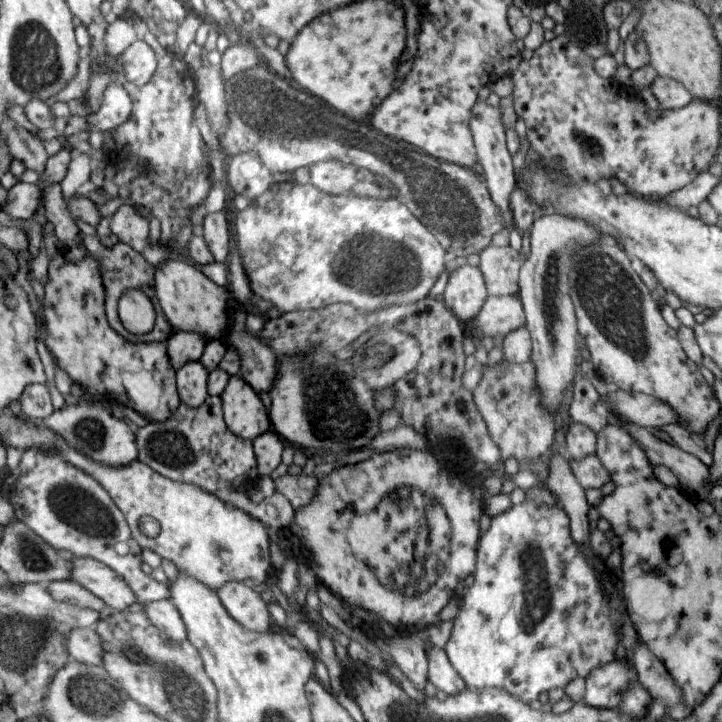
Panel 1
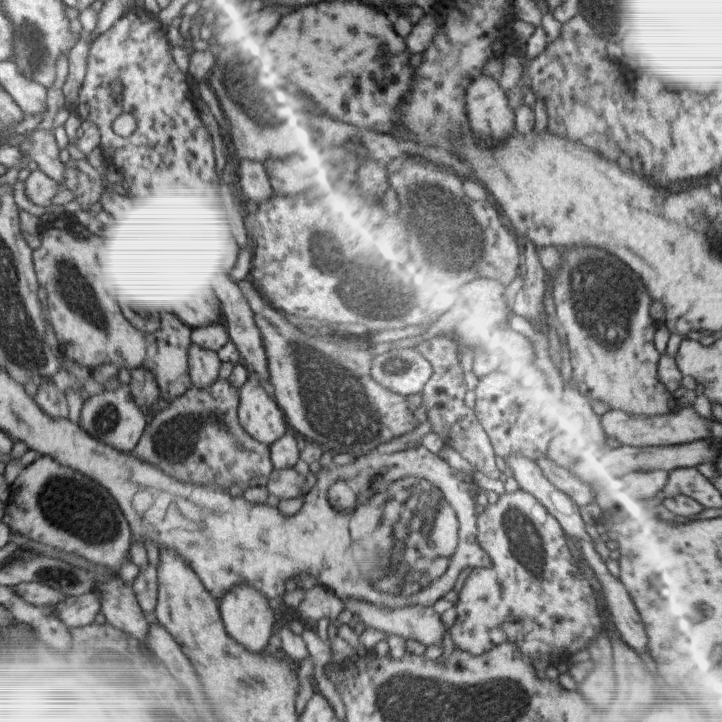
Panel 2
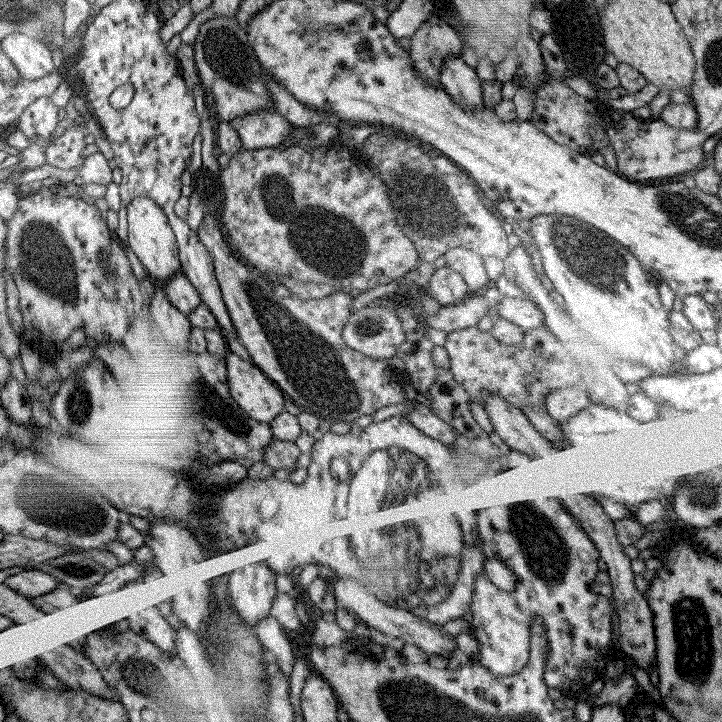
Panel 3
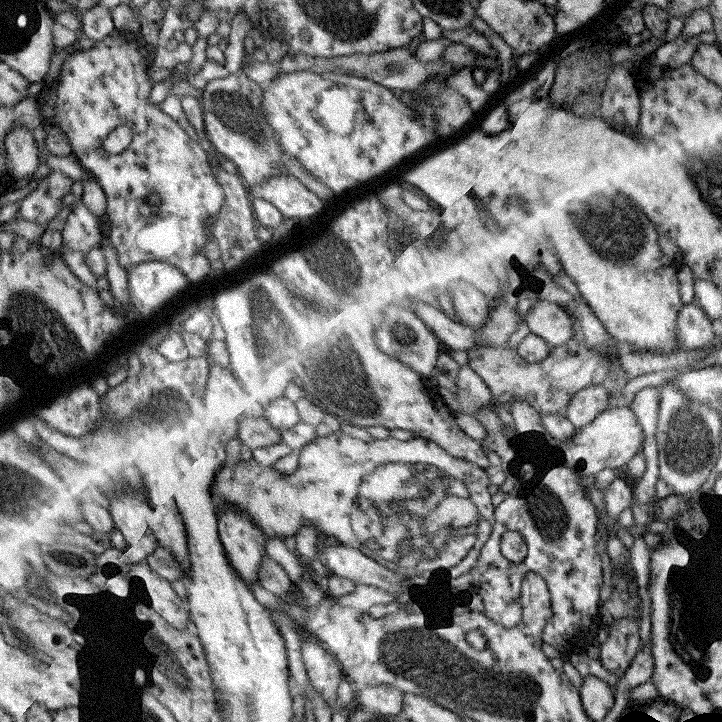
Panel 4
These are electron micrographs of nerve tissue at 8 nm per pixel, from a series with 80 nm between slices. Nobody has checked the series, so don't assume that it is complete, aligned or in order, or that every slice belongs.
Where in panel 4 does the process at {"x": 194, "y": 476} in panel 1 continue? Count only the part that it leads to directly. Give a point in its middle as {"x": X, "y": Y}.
{"x": 162, "y": 408}

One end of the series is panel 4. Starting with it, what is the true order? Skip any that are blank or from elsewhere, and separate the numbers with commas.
4, 3, 2, 1

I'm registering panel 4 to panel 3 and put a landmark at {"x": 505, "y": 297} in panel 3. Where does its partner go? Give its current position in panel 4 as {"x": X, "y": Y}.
{"x": 525, "y": 309}

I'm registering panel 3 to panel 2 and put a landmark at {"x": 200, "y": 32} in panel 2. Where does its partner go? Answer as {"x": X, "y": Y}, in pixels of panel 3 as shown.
{"x": 190, "y": 8}

